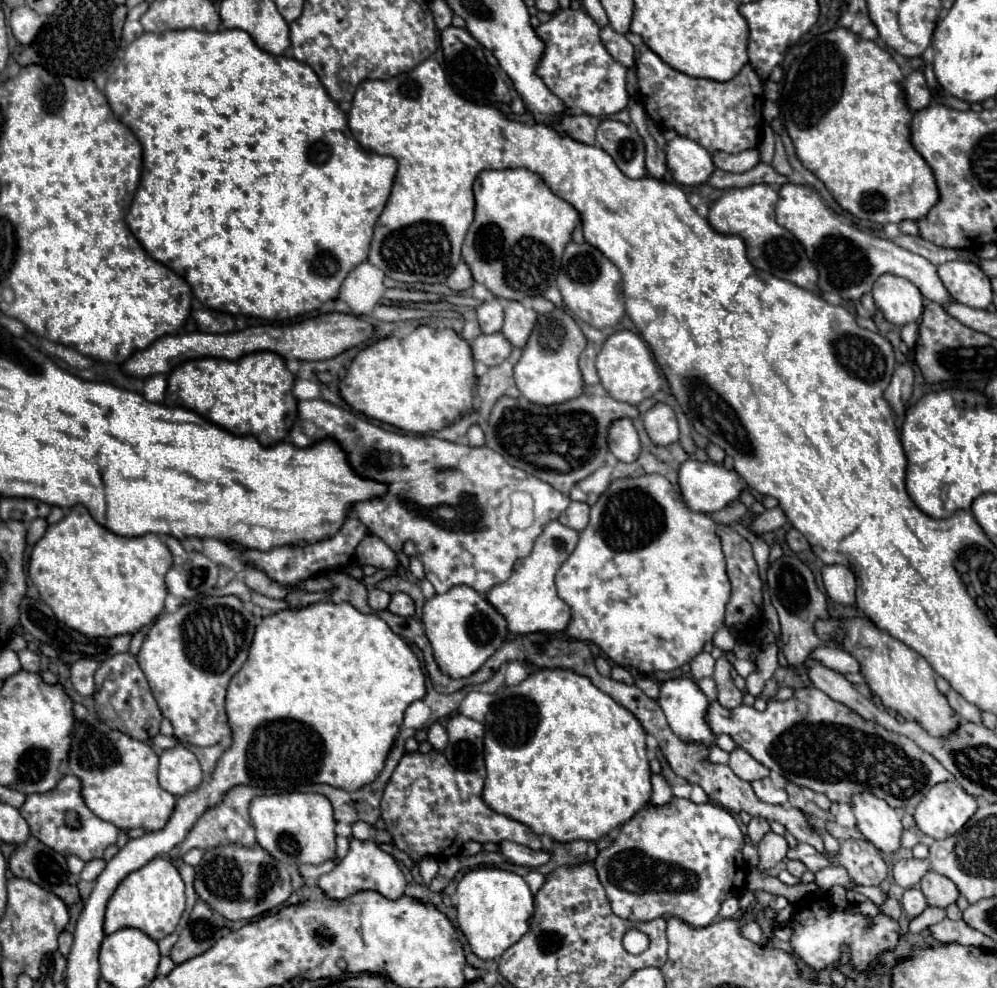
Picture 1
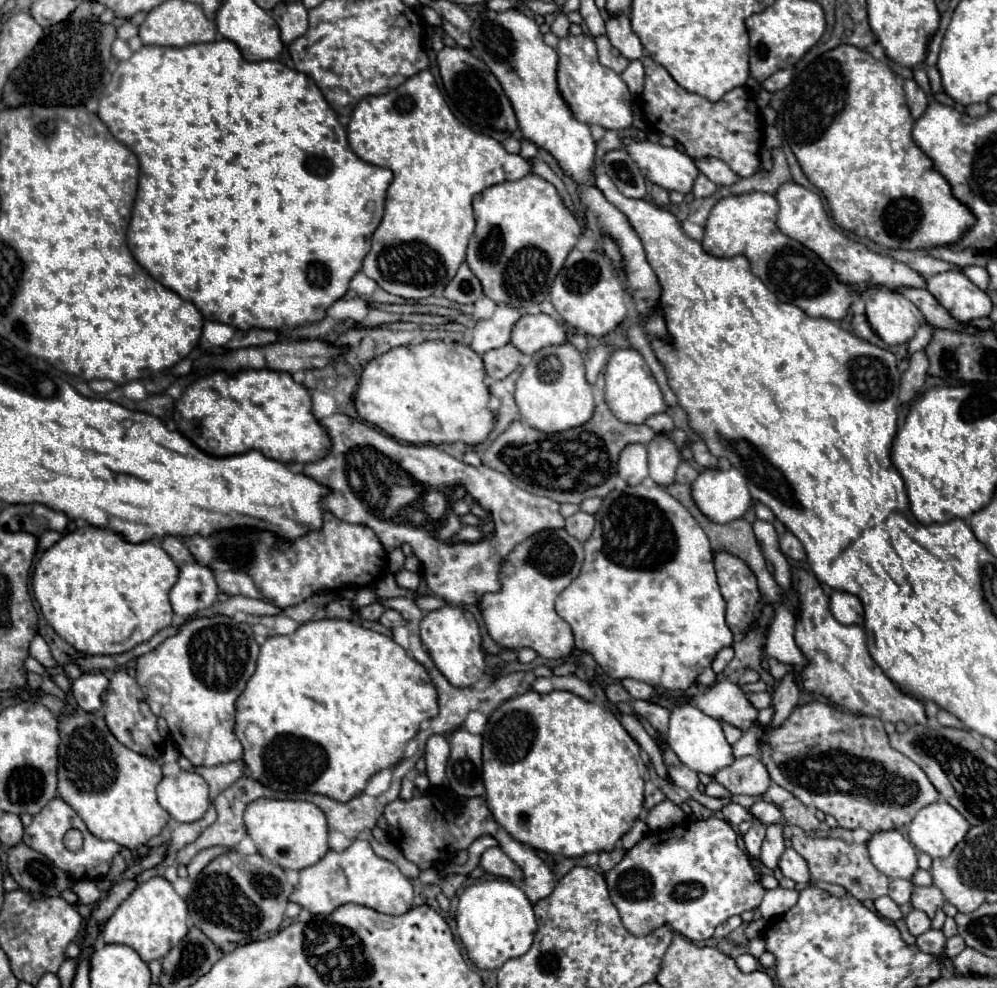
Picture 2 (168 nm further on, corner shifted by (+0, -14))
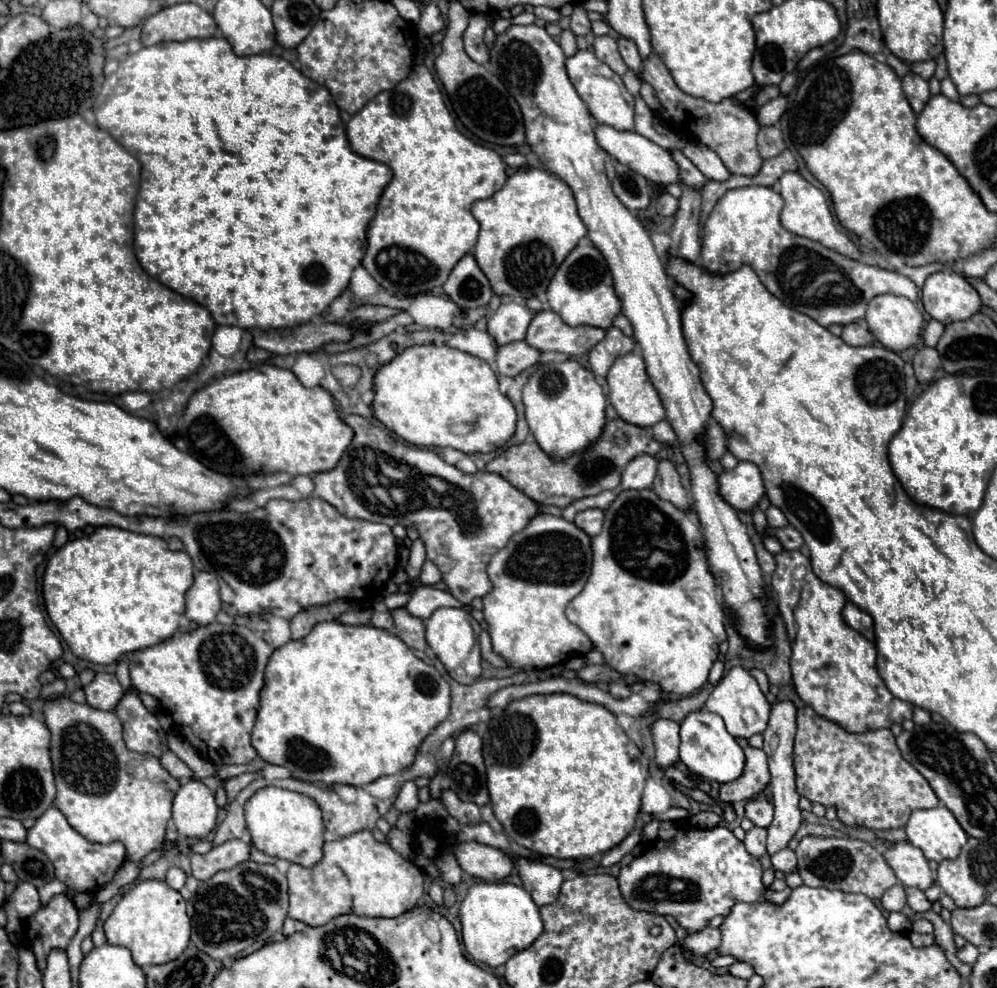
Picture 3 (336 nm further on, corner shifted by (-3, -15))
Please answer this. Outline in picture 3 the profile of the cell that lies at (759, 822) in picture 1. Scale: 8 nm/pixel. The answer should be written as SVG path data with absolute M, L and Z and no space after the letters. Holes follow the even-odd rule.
M751 828L743 840L747 852L755 858L761 858L767 850L765 850L765 840L767 840L767 830L765 828Z

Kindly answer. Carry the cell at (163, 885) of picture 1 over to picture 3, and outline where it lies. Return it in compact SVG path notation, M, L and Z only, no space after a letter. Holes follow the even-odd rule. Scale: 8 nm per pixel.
M143 880L135 888L131 888L119 900L103 928L109 944L129 948L135 964L141 968L175 960L175 956L179 956L179 952L187 948L191 934L191 922L183 896L161 880Z

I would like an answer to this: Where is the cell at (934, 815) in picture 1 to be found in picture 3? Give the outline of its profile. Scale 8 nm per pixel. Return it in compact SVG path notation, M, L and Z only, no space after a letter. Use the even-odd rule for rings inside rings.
M943 804L929 810L915 810L905 826L909 842L923 850L927 860L957 858L961 846L967 842L967 834L955 820L949 808Z

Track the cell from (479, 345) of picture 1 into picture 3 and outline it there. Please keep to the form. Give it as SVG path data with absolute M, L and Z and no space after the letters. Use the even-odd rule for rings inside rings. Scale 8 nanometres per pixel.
M511 342L497 348L495 370L503 376L517 376L519 372L537 364L539 354L535 348L527 346L525 342Z

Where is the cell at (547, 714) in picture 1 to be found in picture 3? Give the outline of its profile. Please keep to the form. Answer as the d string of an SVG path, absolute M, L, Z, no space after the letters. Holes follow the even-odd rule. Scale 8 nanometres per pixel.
M571 694L529 696L525 700L511 702L505 710L505 724L503 724L503 712L489 720L489 730L483 736L483 758L485 758L485 766L487 766L487 789L497 820L503 824L503 830L511 838L511 842L515 842L531 852L537 852L543 856L553 856L553 858L583 860L583 858L591 858L595 854L601 854L601 852L615 848L635 828L635 822L639 816L639 806L641 806L641 794L643 794L645 780L647 780L649 772L641 762L641 752L627 738L623 728L617 726L617 718L603 706L581 702L579 698L575 698Z

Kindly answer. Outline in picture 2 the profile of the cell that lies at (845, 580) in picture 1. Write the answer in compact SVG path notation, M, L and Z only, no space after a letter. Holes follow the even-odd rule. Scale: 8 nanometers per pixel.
M834 591L830 595L830 611L844 625L862 625L864 623L864 609L856 595L850 595L844 591Z

